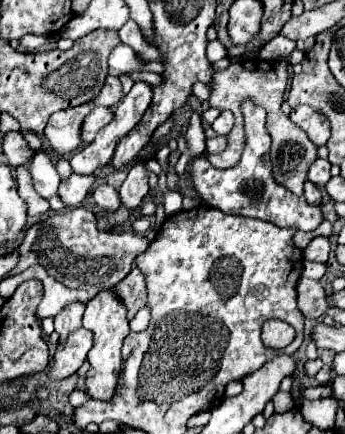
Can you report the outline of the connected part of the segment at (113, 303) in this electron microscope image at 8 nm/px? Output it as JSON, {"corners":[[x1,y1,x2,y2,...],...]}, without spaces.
{"corners":[[103,290,99,292,93,300,87,302,87,310,83,314,83,328,91,330,95,336,95,344,87,356,91,370,85,376,85,384,87,384,87,394,91,398,99,398,99,400,109,400,115,392,117,386,117,378,121,374,121,346,125,336,131,332,129,330,129,322,127,322,127,310,125,306,121,306,121,300,113,290]]}

